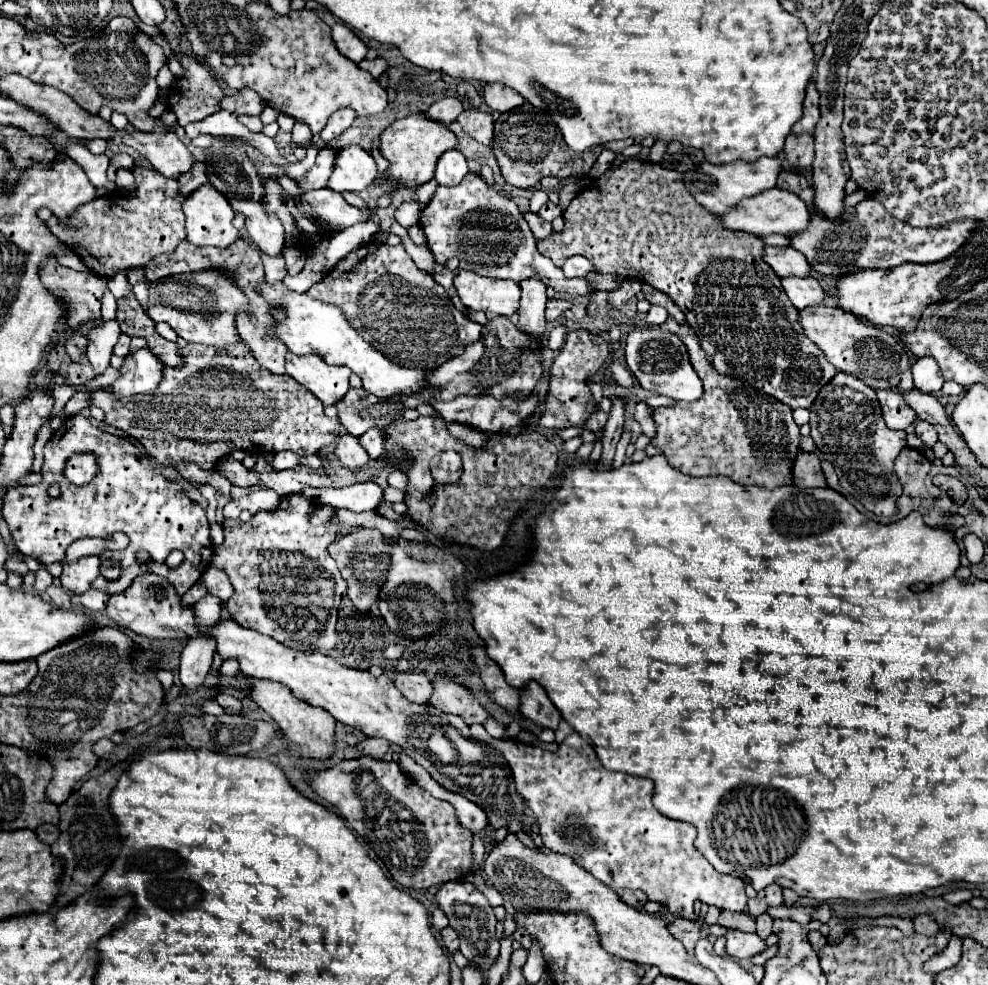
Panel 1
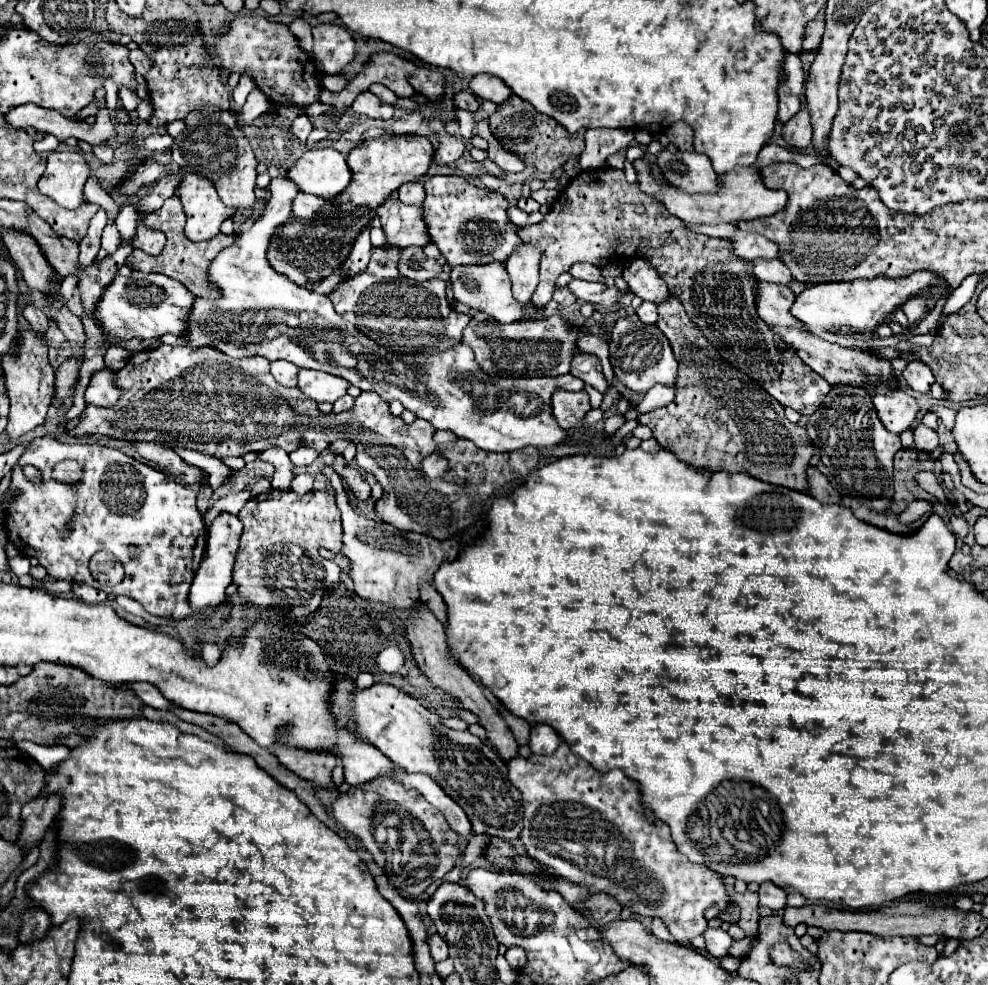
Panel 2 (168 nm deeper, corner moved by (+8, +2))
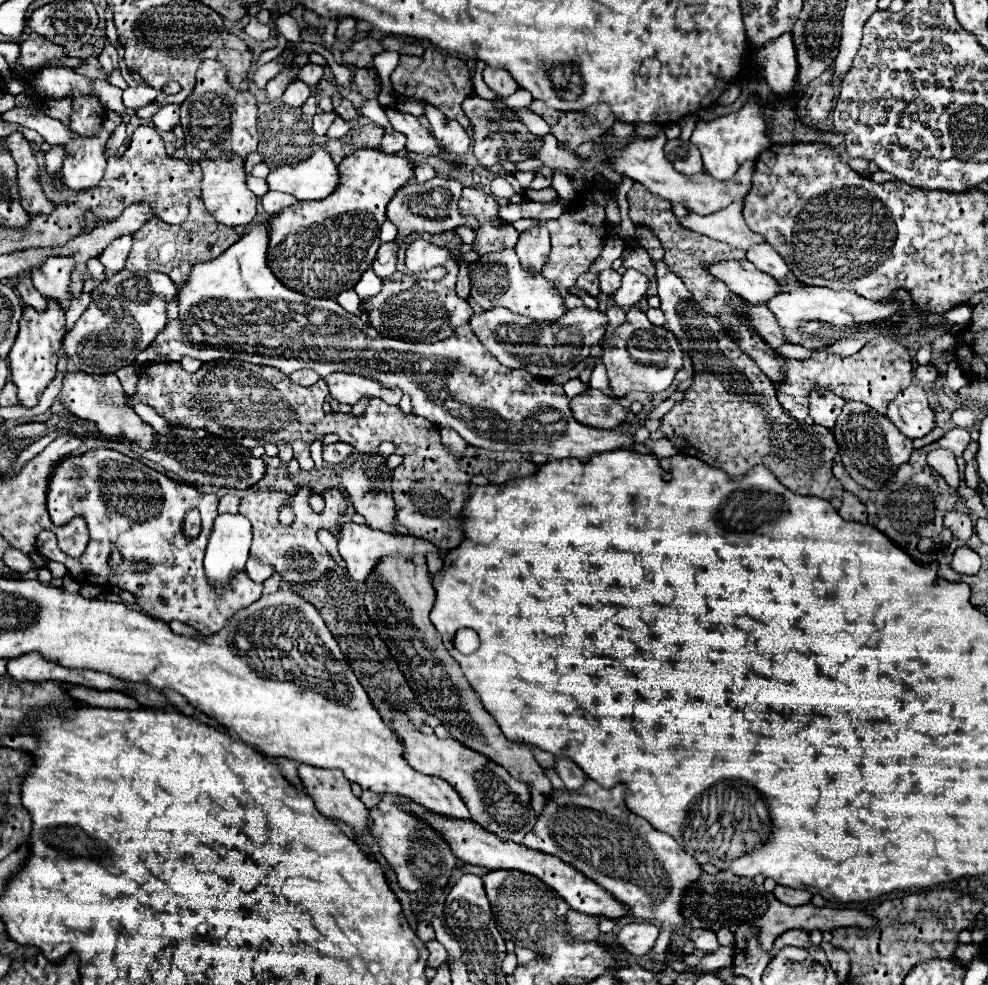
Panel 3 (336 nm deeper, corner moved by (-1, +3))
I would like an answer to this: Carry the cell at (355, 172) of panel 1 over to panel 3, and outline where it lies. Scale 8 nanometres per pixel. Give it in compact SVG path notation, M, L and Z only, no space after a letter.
M317 150L307 160L281 166L267 176L269 190L289 192L299 200L321 200L335 192L339 170L327 150Z

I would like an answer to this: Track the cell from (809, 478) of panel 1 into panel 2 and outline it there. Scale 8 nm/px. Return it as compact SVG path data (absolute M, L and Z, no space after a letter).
M808 467L806 473L808 473L812 497L816 497L820 503L840 503L840 493L830 485L830 481L816 467Z

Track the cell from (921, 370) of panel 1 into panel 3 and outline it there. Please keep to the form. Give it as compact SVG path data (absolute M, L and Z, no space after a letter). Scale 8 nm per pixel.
M933 364L918 365L915 368L915 376L919 379L919 382L924 384L935 382L939 376L938 368Z

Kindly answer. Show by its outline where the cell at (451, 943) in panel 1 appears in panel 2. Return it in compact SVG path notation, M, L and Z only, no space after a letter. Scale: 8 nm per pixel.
M436 933L430 935L428 937L428 945L430 945L430 953L432 953L434 961L442 961L442 959L448 957L448 945L440 935L436 935Z

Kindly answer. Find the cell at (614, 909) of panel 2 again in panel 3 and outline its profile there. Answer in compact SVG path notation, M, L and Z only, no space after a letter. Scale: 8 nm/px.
M569 910L567 916L567 930L571 932L573 938L579 940L595 940L601 936L599 932L599 916L589 916L589 914L581 914L575 910Z

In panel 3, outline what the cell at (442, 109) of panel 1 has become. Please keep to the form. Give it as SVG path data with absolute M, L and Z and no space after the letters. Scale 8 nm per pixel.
M391 132L385 134L381 140L381 150L383 152L403 152L405 150L405 136L401 132Z

